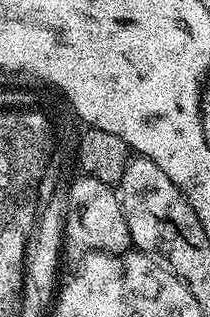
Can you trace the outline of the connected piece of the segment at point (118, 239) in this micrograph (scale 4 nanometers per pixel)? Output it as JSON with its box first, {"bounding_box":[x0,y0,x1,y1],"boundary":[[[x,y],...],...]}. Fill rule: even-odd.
{"bounding_box":[57,174,131,294],"boundary":[[[82,174],[75,177],[69,188],[69,208],[64,226],[63,251],[58,274],[57,294],[65,293],[72,276],[83,269],[80,261],[88,254],[122,254],[131,249],[129,230],[119,195],[111,185]]]}

